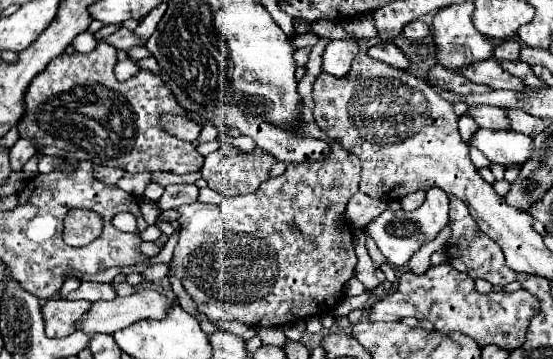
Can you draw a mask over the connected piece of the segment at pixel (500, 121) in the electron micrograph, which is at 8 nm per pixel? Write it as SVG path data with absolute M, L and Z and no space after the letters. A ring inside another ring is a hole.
M475 105L475 109L469 109L471 117L475 117L479 127L485 129L511 129L511 119L507 117L507 111L495 109L489 105Z

